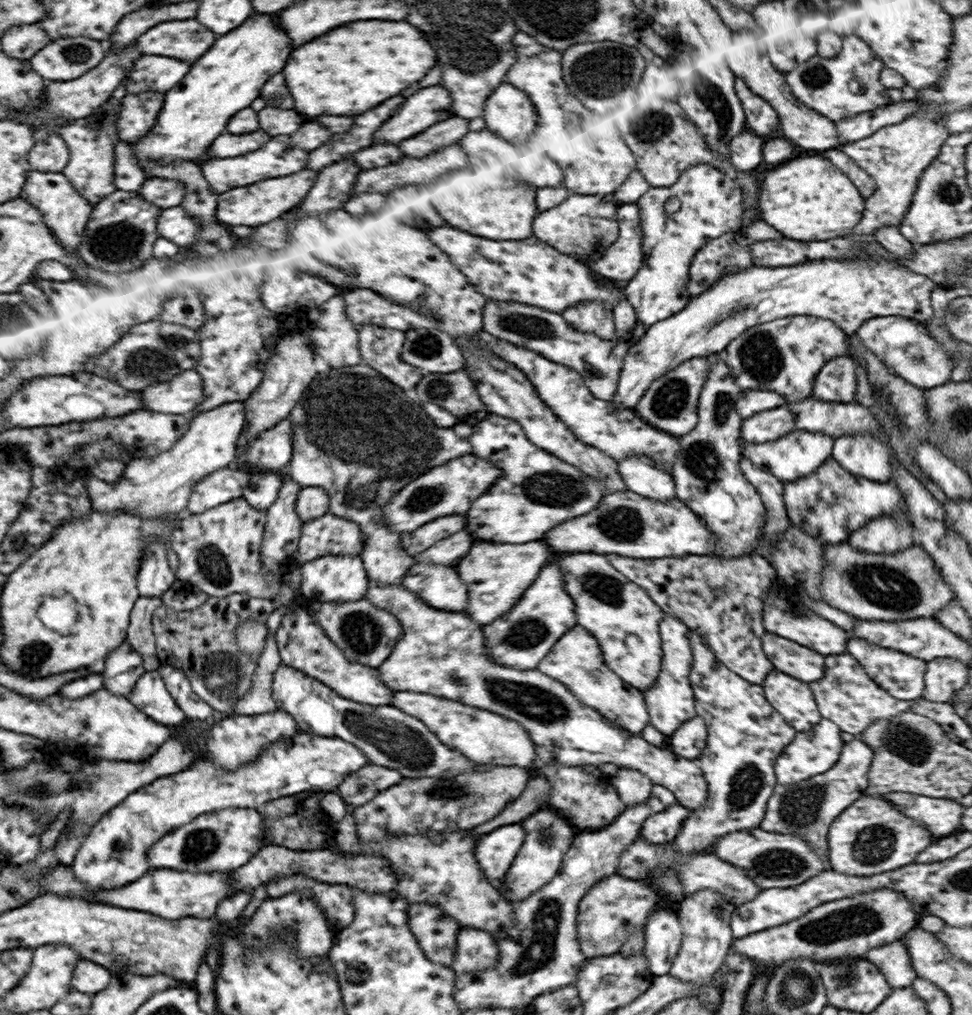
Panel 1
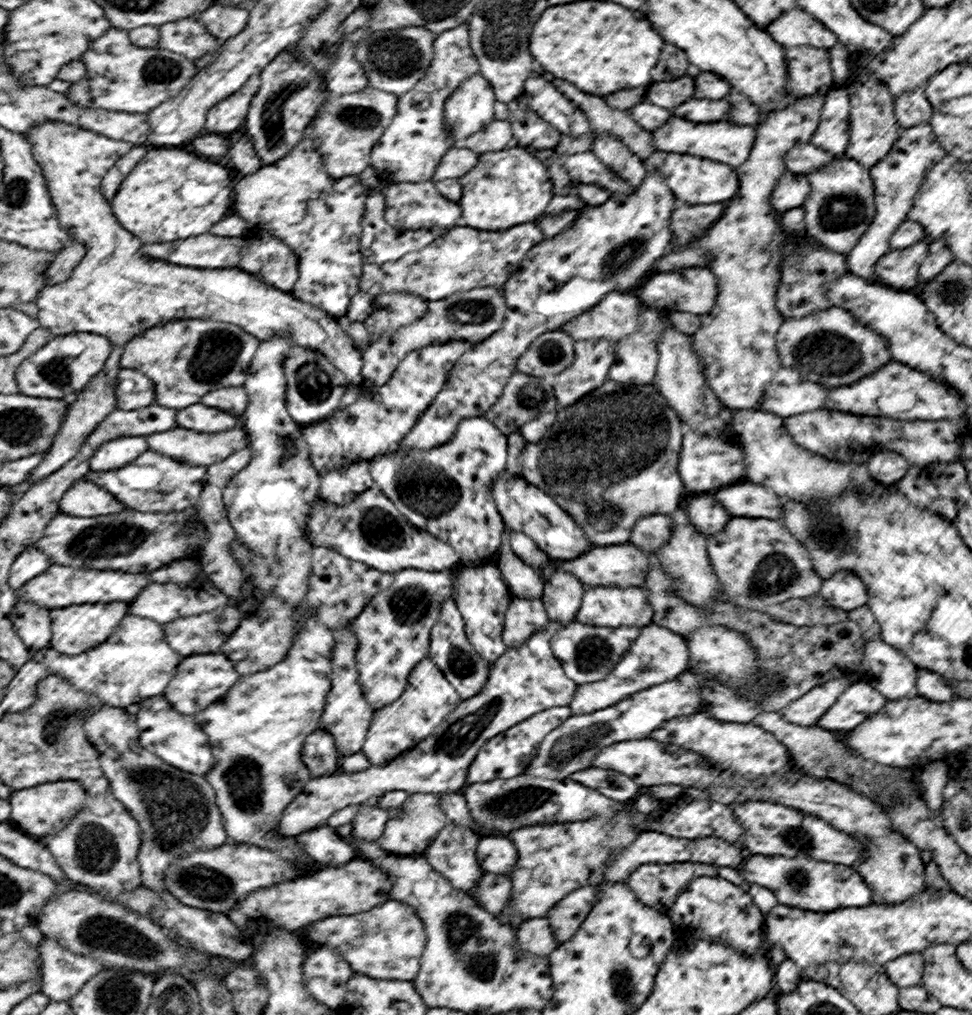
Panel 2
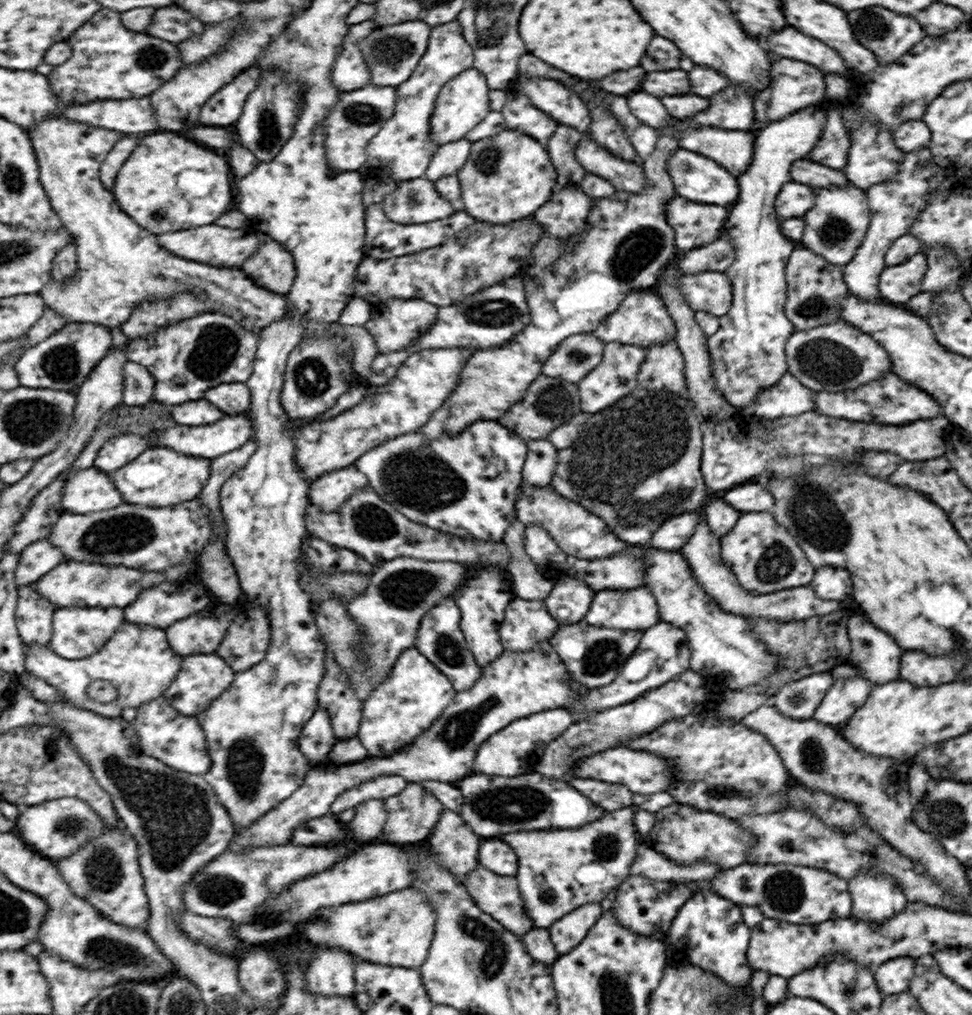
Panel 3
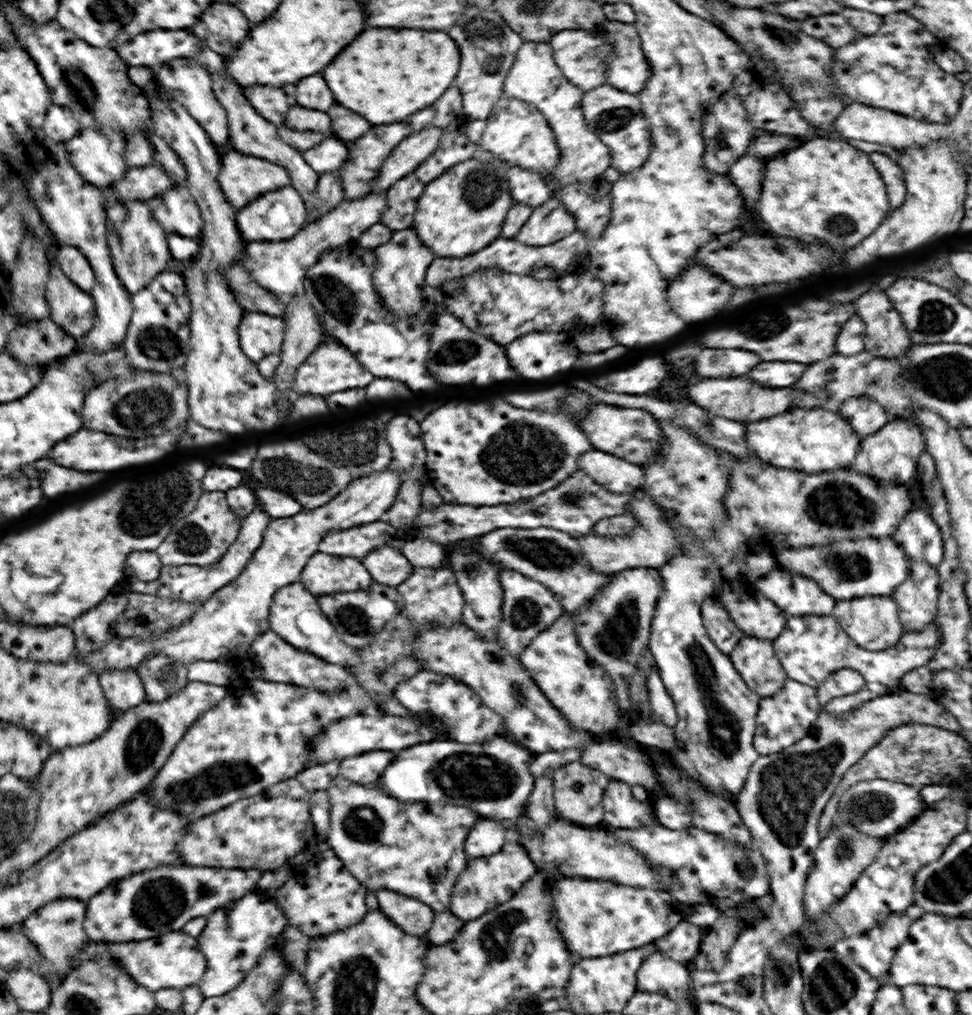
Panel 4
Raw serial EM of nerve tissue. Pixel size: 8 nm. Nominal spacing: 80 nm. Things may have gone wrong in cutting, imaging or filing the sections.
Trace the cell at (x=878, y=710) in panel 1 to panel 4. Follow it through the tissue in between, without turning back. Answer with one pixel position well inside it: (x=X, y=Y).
(x=809, y=651)

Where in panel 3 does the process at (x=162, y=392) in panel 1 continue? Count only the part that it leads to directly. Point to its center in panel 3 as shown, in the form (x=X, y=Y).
(x=788, y=398)

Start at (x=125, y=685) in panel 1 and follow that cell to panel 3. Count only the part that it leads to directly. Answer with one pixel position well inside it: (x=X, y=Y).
(x=874, y=654)

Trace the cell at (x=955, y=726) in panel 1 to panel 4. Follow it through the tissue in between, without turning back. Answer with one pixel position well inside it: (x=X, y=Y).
(x=781, y=808)

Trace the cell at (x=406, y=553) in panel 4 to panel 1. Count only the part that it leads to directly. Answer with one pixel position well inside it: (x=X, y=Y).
(x=448, y=551)

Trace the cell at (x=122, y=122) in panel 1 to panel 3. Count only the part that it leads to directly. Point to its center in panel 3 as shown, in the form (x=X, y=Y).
(x=794, y=83)

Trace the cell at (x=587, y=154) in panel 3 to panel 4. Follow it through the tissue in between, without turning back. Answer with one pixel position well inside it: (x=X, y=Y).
(x=282, y=269)

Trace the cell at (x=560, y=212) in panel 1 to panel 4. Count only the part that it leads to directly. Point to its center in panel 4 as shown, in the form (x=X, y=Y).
(x=548, y=224)

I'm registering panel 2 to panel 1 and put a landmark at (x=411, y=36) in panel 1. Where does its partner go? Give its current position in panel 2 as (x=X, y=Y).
(x=548, y=19)

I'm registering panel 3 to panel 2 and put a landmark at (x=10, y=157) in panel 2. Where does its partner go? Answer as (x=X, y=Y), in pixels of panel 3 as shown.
(x=4, y=143)

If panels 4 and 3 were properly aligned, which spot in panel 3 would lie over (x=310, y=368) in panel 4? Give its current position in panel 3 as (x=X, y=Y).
(x=665, y=322)

